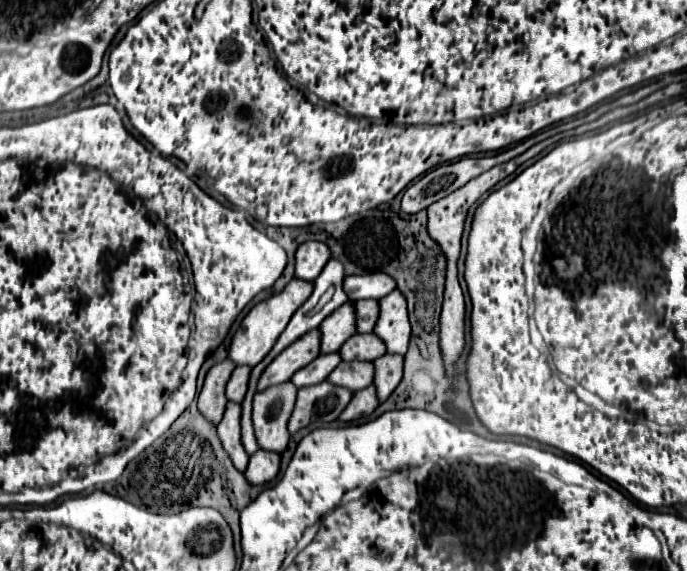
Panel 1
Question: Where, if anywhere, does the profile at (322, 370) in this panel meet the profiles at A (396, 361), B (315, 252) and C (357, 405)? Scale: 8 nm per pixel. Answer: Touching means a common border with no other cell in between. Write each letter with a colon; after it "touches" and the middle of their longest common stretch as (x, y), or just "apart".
A: apart
B: apart
C: apart

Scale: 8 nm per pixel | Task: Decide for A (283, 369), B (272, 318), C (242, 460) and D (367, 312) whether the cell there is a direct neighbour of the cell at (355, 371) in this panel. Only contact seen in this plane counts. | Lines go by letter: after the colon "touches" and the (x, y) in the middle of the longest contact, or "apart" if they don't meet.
A: apart
B: apart
C: apart
D: apart

